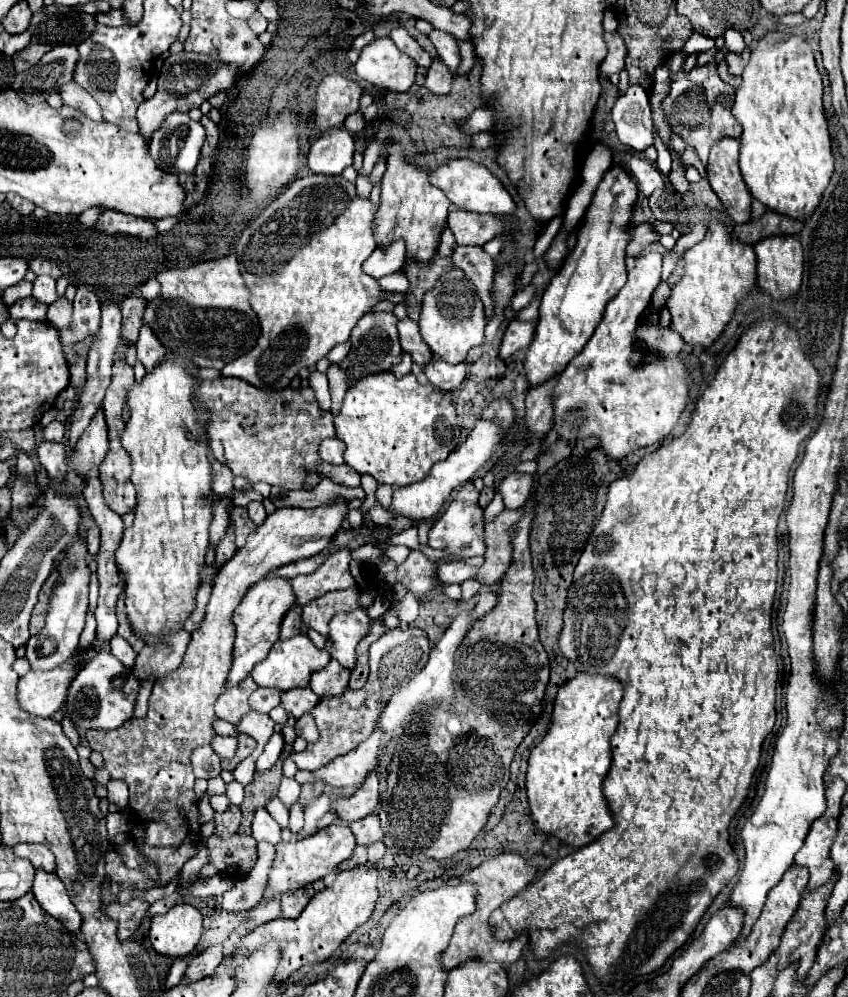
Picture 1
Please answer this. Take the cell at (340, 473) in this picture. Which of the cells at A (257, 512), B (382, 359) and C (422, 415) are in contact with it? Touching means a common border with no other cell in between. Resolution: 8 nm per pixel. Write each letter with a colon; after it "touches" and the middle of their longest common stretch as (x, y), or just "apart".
A: apart
B: apart
C: touches (352, 468)

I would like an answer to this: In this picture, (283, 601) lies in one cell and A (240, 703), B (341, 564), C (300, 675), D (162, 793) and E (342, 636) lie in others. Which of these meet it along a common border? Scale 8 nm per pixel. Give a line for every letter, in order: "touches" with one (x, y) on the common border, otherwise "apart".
A: touches (238, 683)
B: touches (293, 592)
C: touches (265, 658)
D: touches (234, 630)
E: apart

